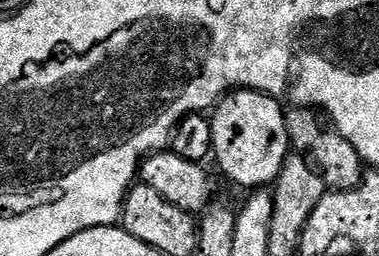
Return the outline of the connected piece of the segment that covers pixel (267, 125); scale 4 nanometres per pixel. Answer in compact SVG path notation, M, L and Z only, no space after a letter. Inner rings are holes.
M236 89L219 100L210 121L214 162L219 162L220 169L237 186L263 189L274 184L292 150L285 107L280 100L261 91Z

